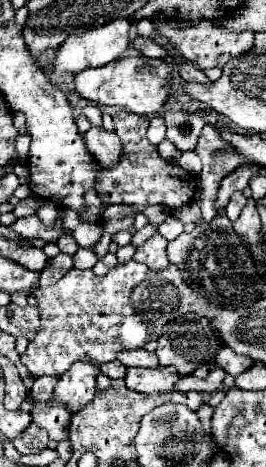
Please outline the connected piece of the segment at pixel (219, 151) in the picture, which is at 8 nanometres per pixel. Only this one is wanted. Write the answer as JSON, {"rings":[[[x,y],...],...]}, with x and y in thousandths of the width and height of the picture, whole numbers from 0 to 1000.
{"rings":[[[767,270],[737,308],[737,330],[759,343],[759,368],[744,377],[744,407],[729,428],[759,445],[759,475],[812,467],[812,411],[827,385],[902,355],[902,338],[865,308],[850,308],[797,270]]]}

